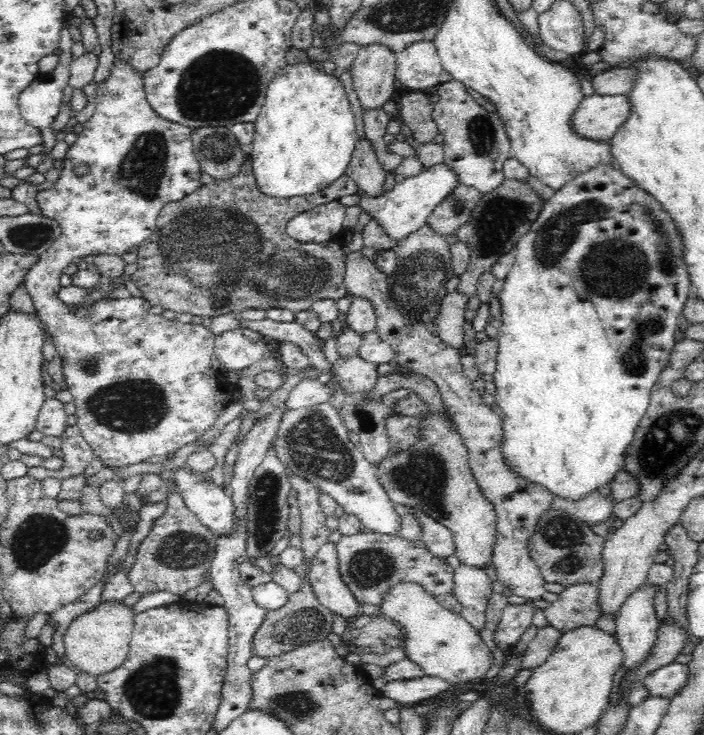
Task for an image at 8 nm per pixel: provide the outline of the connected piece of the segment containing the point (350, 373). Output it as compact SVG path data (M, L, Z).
M359 354L338 357L333 368L338 376L340 388L350 395L370 392L379 377L377 364L369 363Z

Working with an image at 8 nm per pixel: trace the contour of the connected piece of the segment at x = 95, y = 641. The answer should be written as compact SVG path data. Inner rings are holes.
M106 602L96 610L76 616L63 637L65 655L78 670L96 676L119 667L127 658L133 633L134 608L122 602Z

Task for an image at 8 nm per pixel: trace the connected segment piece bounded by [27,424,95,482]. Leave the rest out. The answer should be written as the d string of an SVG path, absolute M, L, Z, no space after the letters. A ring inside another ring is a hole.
M68 425L62 433L61 450L64 453L62 457L64 464L60 470L46 470L44 467L29 468L28 477L36 478L38 481L46 480L50 477L59 478L60 481L66 477L80 476L85 472L85 468L90 466L94 452L91 446L82 436L80 427L76 425Z

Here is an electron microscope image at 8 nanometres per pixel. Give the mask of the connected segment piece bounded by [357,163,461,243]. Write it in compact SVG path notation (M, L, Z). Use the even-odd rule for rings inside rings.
M440 163L425 167L418 174L396 183L392 190L377 197L371 197L364 193L357 205L360 206L361 210L368 212L371 218L374 217L378 220L382 229L386 231L386 235L396 239L397 243L426 223L432 210L440 202L444 202L446 196L453 192L460 183L456 171L452 170L452 167L446 163Z

